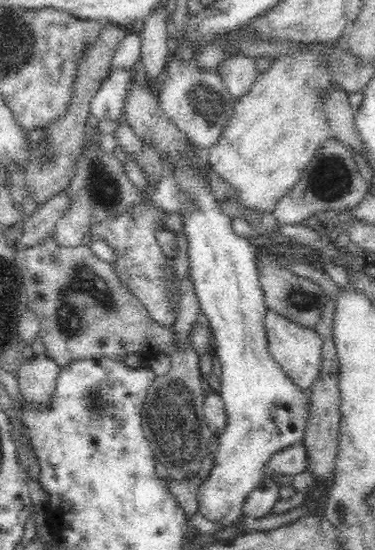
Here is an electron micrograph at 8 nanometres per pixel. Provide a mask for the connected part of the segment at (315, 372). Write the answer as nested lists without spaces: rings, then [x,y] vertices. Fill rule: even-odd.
[[[268,310],[266,314],[266,334],[270,338],[270,352],[274,354],[276,362],[282,366],[284,374],[294,382],[296,388],[300,390],[312,390],[316,382],[322,378],[322,346],[324,346],[324,336],[312,328],[304,328],[300,324],[294,324],[290,320],[284,320],[276,312]]]

